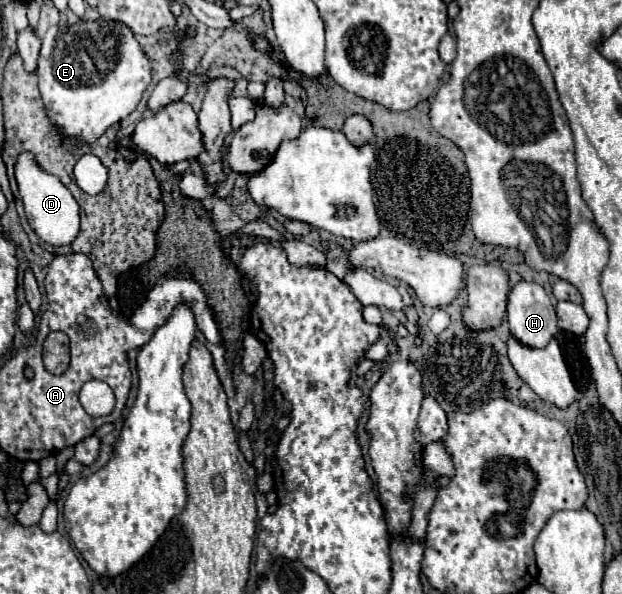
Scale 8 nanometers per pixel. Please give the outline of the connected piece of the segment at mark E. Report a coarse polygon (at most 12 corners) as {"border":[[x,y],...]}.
{"border":[[120,21],[50,27],[38,87],[64,139],[128,117],[152,59]]}

